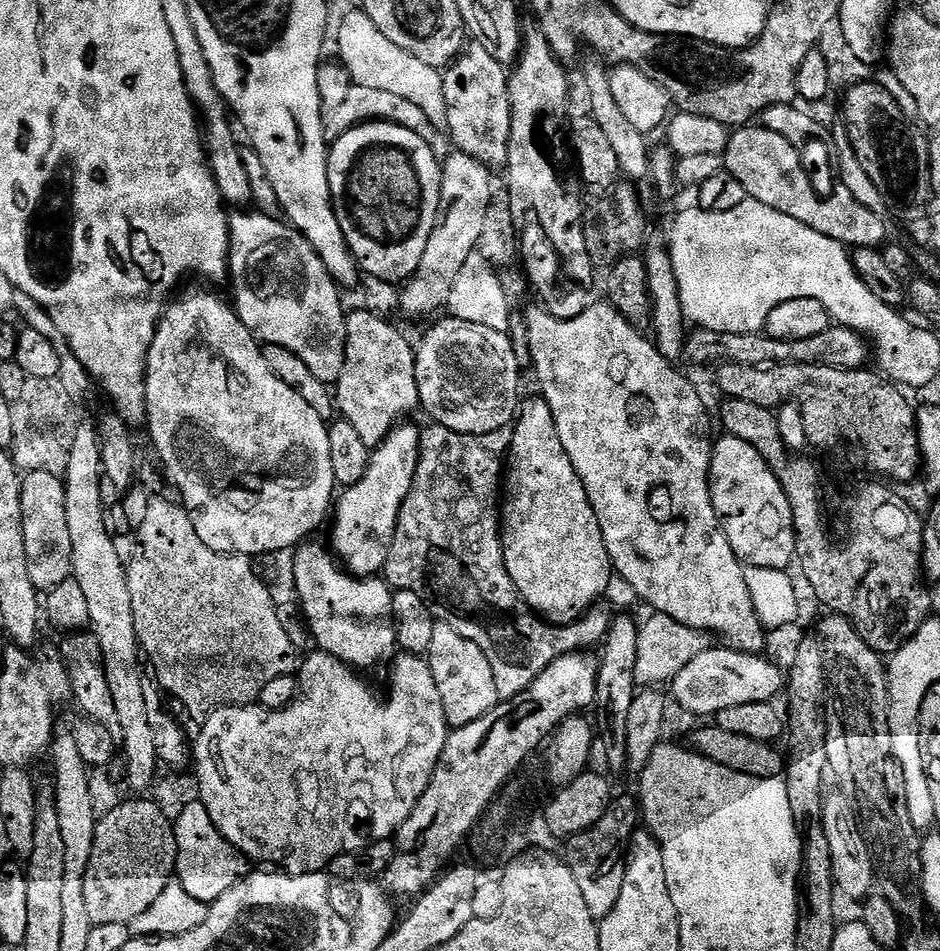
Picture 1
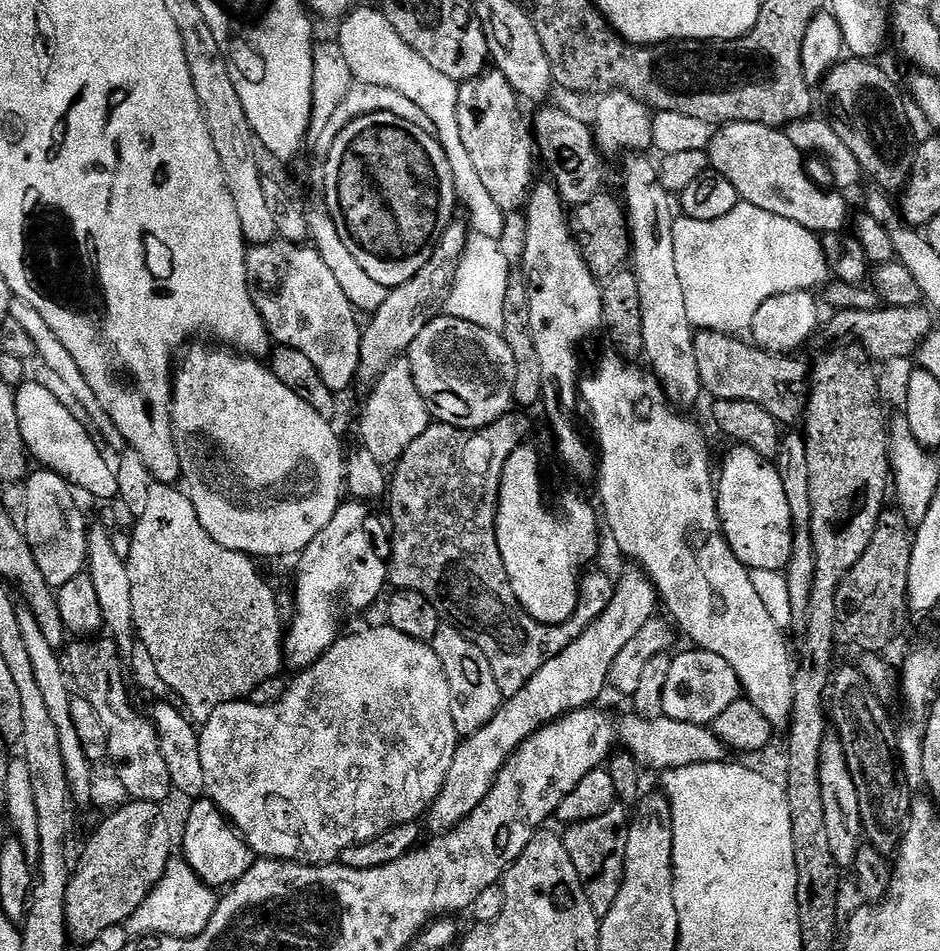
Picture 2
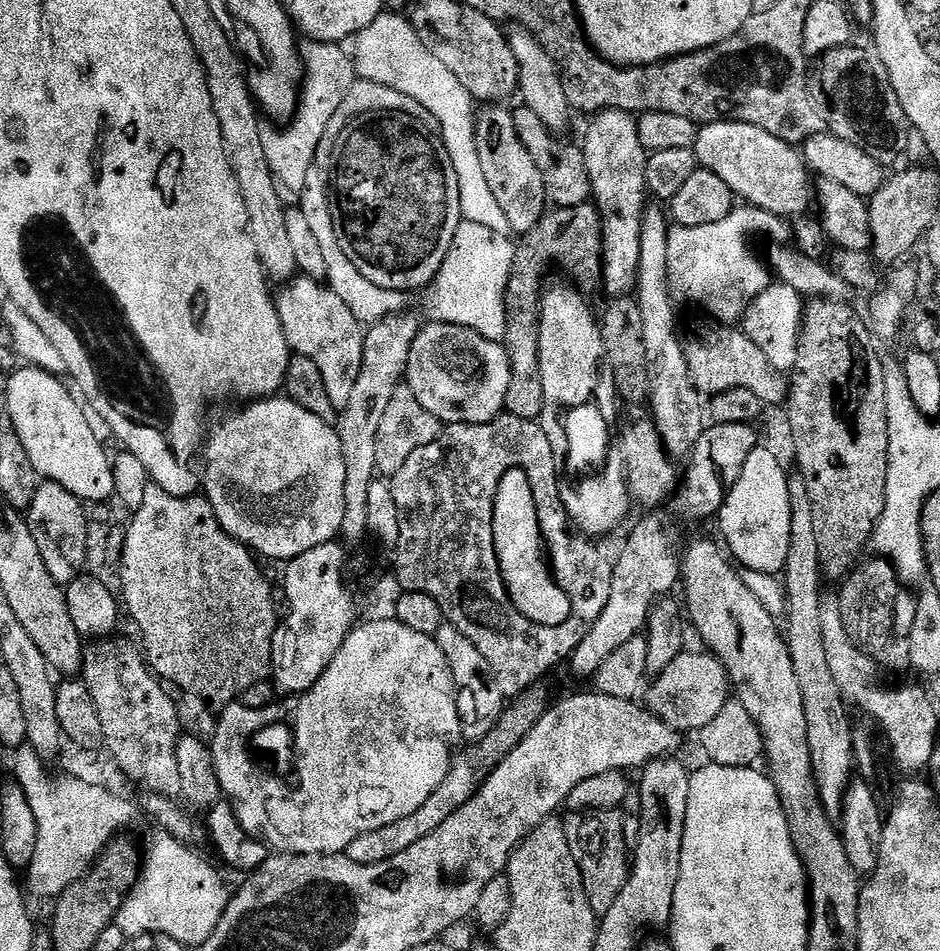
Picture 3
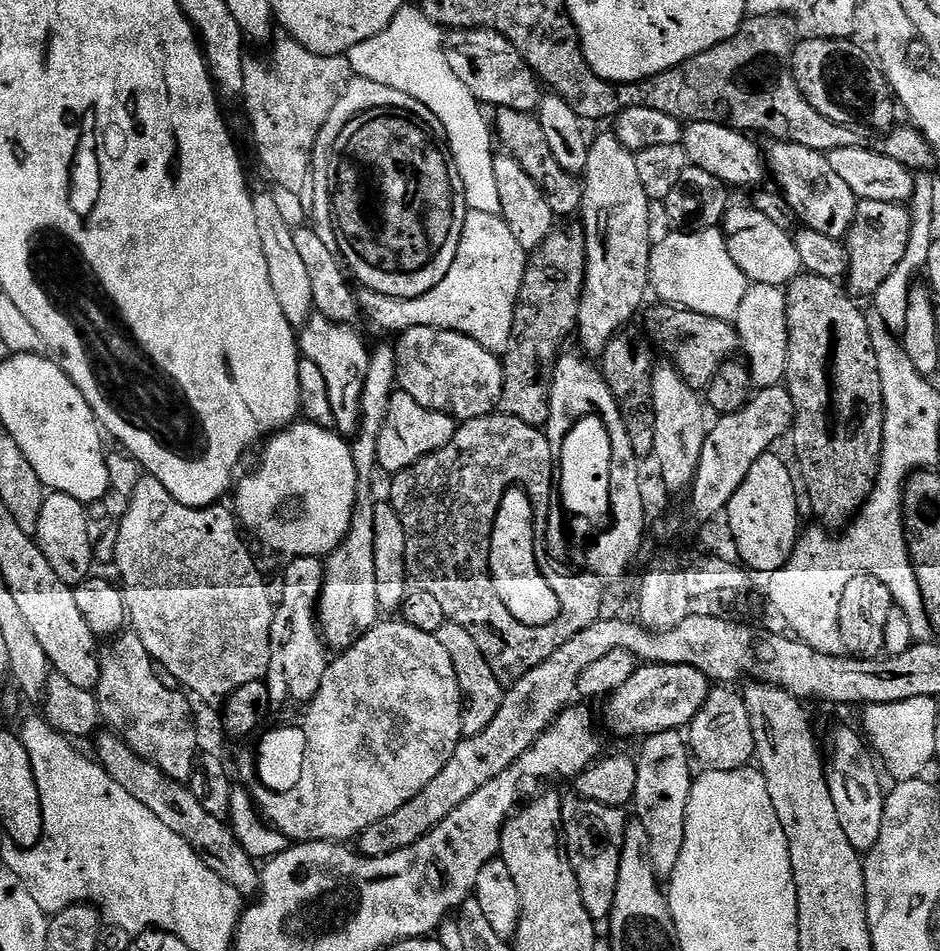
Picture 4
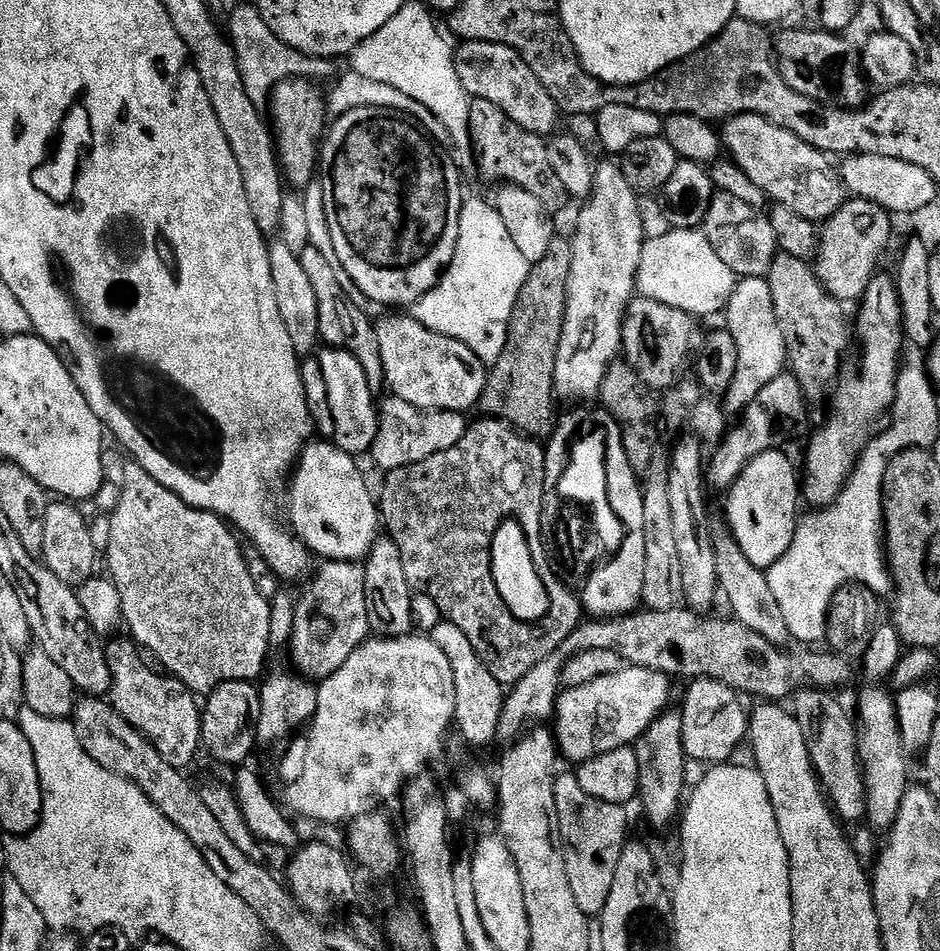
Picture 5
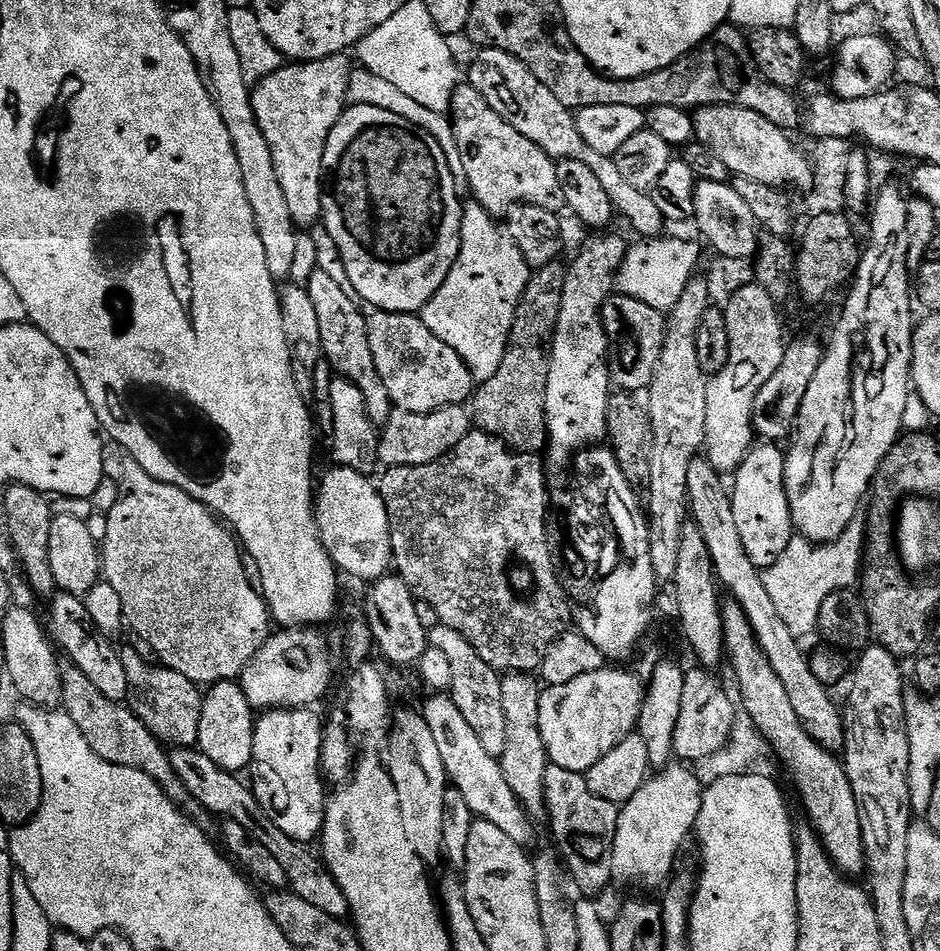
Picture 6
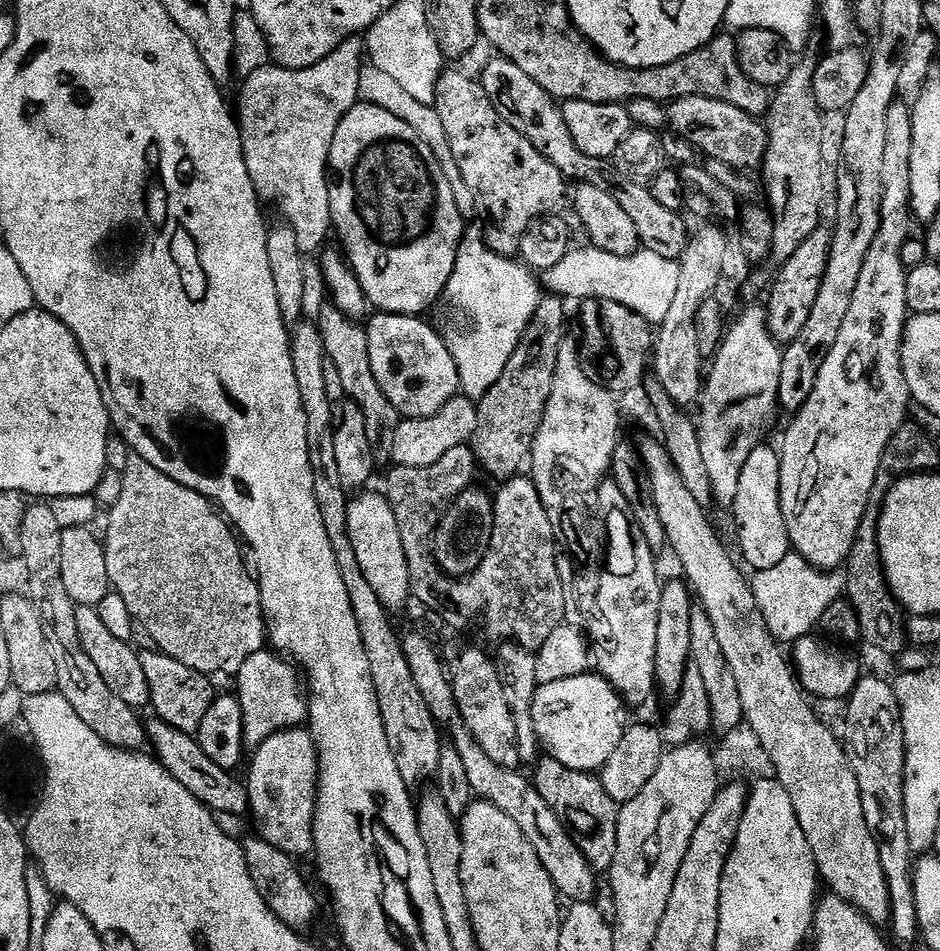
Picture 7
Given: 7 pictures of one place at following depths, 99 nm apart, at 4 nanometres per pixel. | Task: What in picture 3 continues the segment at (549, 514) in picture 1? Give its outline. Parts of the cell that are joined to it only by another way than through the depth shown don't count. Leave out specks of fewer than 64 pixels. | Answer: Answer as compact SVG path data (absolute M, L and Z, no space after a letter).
M521 468L502 474L502 482L498 482L492 533L500 573L517 610L535 624L562 626L562 622L570 618L570 598L560 589L557 577L552 577L552 572L544 561L546 544L540 534L532 483Z

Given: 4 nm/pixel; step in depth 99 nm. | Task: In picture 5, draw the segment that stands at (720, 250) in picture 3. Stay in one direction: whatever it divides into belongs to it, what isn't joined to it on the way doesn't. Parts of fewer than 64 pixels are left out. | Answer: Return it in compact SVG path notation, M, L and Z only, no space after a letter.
M695 228L667 230L661 236L645 239L642 262L638 262L636 291L641 296L666 306L674 306L697 318L716 316L728 307L728 300L736 288L737 277L718 258L703 231Z

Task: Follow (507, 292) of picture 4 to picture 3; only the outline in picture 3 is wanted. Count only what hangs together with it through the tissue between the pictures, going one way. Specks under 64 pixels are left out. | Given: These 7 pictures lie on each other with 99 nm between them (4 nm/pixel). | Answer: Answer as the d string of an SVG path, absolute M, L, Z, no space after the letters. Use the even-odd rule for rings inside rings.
M315 160L310 166L310 170L307 171L306 184L299 193L298 207L302 210L302 214L306 214L306 223L310 225L310 231L314 233L314 239L318 241L318 246L322 250L322 258L326 261L326 283L328 287L334 290L334 294L338 294L338 298L342 298L342 302L346 302L350 314L354 314L354 318L358 318L360 324L371 326L377 324L379 320L385 320L387 316L398 316L405 311L405 293L398 290L386 290L382 286L374 286L374 282L370 282L370 278L366 278L362 274L362 270L358 270L358 266L354 266L354 262L350 262L350 258L346 258L346 250L342 250L342 246L338 242L338 234L334 231L330 176L322 162ZM461 219L458 230L454 234L452 248L442 262L439 274L427 289L429 321L437 324L453 324L466 326L487 340L503 341L506 334L506 306L504 295L510 278L510 270L514 266L516 244L508 236L494 234L494 230L482 226L478 222Z

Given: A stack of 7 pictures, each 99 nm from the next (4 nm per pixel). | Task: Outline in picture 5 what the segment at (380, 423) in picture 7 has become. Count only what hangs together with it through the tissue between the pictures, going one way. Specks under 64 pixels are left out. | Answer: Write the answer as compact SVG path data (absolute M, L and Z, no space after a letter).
M309 246L300 254L300 261L303 268L306 269L311 284L314 285L314 294L318 297L318 326L321 341L327 347L341 348L354 354L354 358L362 362L362 370L366 370L366 382L370 382L370 390L374 394L385 391L382 349L378 346L375 323L371 319L368 321L367 314L351 300L353 297L350 293L342 290L338 282L338 273L330 266L330 261L322 253Z

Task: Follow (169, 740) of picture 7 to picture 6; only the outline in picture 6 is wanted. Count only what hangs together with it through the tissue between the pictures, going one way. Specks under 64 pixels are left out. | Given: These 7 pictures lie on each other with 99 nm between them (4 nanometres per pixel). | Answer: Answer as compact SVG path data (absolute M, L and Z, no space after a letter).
M193 746L191 748L173 747L170 755L172 757L172 769L178 774L178 778L182 782L182 786L187 790L189 797L194 801L197 800L202 807L208 812L213 812L219 818L227 818L238 822L245 830L250 830L250 834L254 834L254 838L269 850L270 854L281 863L282 870L286 871L289 891L295 893L296 896L302 898L304 902L309 902L312 906L323 910L331 917L347 919L350 914L349 902L346 900L345 894L342 892L341 886L332 874L330 874L327 865L323 859L316 853L312 852L312 848L298 843L292 836L286 834L276 825L272 816L258 802L258 798L252 793L251 787L247 783L240 781L241 777L235 772L223 772L218 766L214 766L214 762L210 762L210 758L206 758L206 754L202 754L200 749Z

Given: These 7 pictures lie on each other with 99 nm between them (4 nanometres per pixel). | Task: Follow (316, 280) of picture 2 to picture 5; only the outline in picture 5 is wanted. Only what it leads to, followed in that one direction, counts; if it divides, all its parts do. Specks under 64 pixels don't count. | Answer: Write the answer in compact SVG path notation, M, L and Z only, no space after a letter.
M325 347L318 359L322 366L322 374L326 377L326 391L330 393L330 411L334 413L334 434L331 439L337 448L360 458L362 454L371 453L374 438L378 438L380 414L378 400L370 390L370 382L366 382L366 370L362 370L362 362L341 348Z

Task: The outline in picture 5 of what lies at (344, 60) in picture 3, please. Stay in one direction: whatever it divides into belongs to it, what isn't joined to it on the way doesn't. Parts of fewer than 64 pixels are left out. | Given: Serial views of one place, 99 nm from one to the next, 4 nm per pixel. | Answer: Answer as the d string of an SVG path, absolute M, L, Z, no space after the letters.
M253 3L238 5L230 14L226 34L235 50L238 60L238 70L242 77L242 84L249 95L250 102L256 108L265 109L271 103L273 89L282 81L290 79L323 80L334 72L335 64L329 57L308 56L301 51L287 46L266 25L261 12Z

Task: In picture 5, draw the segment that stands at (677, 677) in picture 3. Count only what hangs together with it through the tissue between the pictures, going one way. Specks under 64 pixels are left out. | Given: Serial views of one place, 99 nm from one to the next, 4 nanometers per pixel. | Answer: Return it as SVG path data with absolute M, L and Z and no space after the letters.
M625 666L614 674L606 674L606 678L598 678L595 682L586 682L586 686L564 688L556 701L554 713L554 735L556 746L561 757L575 762L583 762L598 754L606 754L606 750L618 750L635 745L636 739L655 722L657 716L664 715L672 700L673 677L655 672L649 668Z

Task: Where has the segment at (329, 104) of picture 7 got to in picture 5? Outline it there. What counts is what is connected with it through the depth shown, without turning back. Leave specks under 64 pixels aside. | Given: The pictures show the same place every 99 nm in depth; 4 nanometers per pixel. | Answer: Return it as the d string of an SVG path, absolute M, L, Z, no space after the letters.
M290 79L282 81L272 91L270 124L274 129L276 151L280 158L280 167L287 183L304 190L313 183L318 172L322 141L326 135L326 96L319 83L311 79Z

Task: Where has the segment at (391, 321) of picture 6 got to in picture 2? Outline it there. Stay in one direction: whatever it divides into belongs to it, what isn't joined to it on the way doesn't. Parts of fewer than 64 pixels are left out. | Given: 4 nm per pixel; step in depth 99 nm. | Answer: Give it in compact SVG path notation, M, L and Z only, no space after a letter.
M442 314L434 318L434 322L430 322L430 326L418 334L418 338L414 338L406 359L412 367L418 394L422 394L429 412L439 423L469 430L485 428L513 411L514 353L510 351L510 346L506 346L501 333L482 330L482 326L474 326L474 322L462 322L462 318Z

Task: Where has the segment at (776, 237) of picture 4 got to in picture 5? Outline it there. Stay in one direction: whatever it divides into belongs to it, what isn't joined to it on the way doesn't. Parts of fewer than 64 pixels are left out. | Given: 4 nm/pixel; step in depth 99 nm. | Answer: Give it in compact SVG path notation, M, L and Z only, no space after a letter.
M717 191L710 202L710 210L702 225L704 237L714 246L718 258L730 266L737 278L746 276L767 277L772 259L777 254L774 229L767 215L746 206L730 193Z

